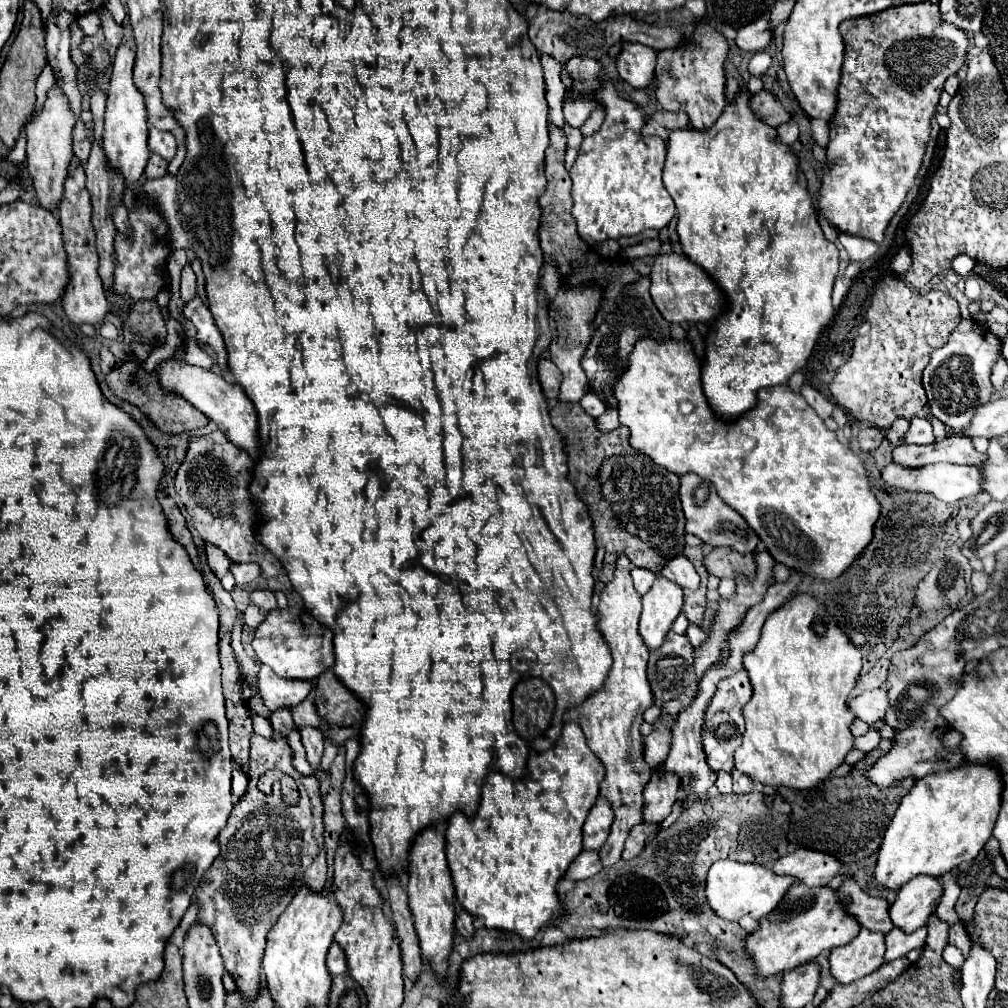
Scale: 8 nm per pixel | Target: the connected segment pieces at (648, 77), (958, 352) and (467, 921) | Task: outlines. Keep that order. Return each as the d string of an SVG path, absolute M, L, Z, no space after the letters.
M622 44L616 68L622 80L634 88L646 88L654 78L656 50L644 44Z
M962 318L960 324L948 336L948 342L940 350L934 350L930 354L930 362L924 368L922 384L924 384L926 396L928 396L930 412L938 420L942 420L946 426L952 426L956 430L960 430L960 426L968 426L976 406L982 406L984 402L990 400L990 394L992 394L990 376L992 376L992 368L994 368L994 364L996 364L996 360L1000 356L1000 348L1002 348L1002 342L988 328L976 324L972 318Z
M460 910L458 916L456 916L456 922L454 922L454 928L460 936L464 938L470 938L474 934L474 926L472 926L472 916L466 912L466 910Z

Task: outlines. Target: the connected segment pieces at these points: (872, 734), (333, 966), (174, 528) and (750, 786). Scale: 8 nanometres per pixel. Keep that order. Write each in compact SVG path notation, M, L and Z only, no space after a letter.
M870 728L866 736L854 738L854 748L862 750L862 752L870 752L870 750L874 750L874 748L878 746L878 742L880 742L880 736L878 736L878 732L876 732L874 728Z
M336 942L330 946L328 950L328 958L326 958L326 964L328 964L328 970L332 976L336 974L344 974L348 970L348 964L346 964L346 954L340 946L336 946Z
M160 496L160 504L162 504L164 514L168 518L168 526L170 526L172 536L176 538L176 542L180 542L186 548L186 552L190 554L194 566L200 570L200 564L198 564L198 558L196 558L196 544L192 542L192 534L190 534L190 530L186 526L186 518L180 514L176 502L170 496Z
M732 772L734 776L734 792L736 794L748 794L754 790L754 780L746 774L740 774L740 772Z

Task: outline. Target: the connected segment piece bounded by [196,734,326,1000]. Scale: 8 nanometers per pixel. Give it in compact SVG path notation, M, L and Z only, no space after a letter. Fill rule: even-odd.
M260 734L250 736L250 770L248 770L248 788L246 794L234 804L234 810L228 818L226 828L218 834L220 842L220 856L212 862L212 866L204 872L196 896L200 904L198 920L208 924L218 946L220 946L220 956L224 960L226 970L234 976L238 990L242 992L244 1000L254 1000L260 990L262 982L262 954L264 954L264 944L266 944L266 934L278 920L278 916L284 912L288 902L294 898L296 890L300 890L302 884L308 884L314 892L320 892L326 882L326 846L324 846L324 804L320 796L320 784L318 778L314 776L304 776L294 770L292 766L292 750L288 746L288 740L284 736L276 738L264 738ZM266 770L282 770L288 776L294 778L298 790L300 790L300 800L296 806L288 806L282 800L280 792L280 782L272 784L272 794L262 794L256 788L258 776L264 774Z

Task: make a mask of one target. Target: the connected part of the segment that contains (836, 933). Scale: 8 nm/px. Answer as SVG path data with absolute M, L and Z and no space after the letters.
M796 882L796 886L788 888L782 902L760 920L760 928L746 936L744 950L756 968L756 976L768 978L814 960L822 950L848 944L856 936L856 930L860 930L860 924L840 910L834 890L826 886L808 888Z

